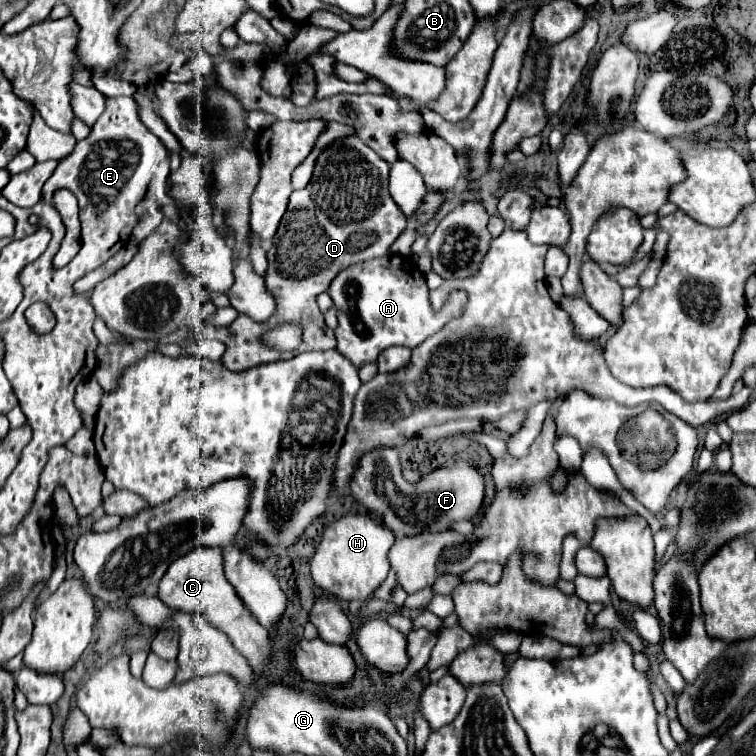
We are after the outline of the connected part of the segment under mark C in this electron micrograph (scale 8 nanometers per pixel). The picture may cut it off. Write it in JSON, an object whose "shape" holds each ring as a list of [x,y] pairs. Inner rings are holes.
{"shape":[[[204,547],[192,549],[188,555],[174,561],[158,587],[158,599],[168,607],[182,611],[198,611],[210,625],[220,629],[230,637],[234,647],[248,659],[254,671],[262,671],[264,663],[272,659],[272,647],[268,639],[268,631],[256,621],[256,617],[244,607],[236,589],[228,583],[222,573],[222,549],[220,547]]]}

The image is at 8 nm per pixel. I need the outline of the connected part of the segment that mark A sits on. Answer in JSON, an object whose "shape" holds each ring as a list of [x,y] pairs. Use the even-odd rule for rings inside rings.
{"shape":[[[390,253],[344,269],[332,281],[330,297],[338,309],[338,351],[356,367],[376,361],[378,353],[392,345],[412,349],[440,329],[438,313],[430,305],[426,279],[410,257]]]}

